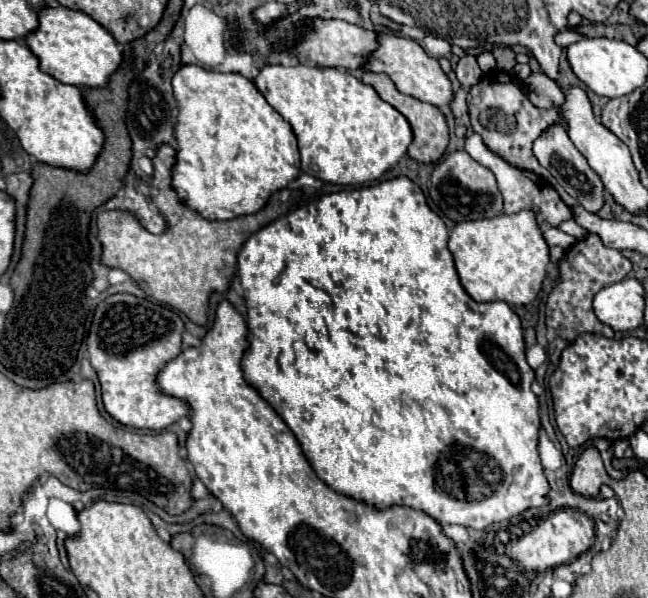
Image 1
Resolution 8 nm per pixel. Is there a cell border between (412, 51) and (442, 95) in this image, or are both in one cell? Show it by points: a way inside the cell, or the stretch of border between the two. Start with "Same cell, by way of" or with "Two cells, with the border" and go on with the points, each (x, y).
Same cell, by way of (429, 89)

